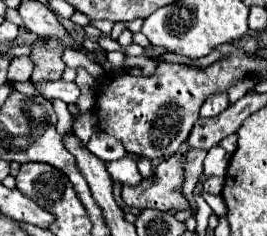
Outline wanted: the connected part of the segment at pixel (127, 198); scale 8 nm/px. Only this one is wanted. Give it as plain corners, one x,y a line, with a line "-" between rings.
176,153
158,165
158,171
152,179
144,179
138,187
124,187
122,201
136,209
188,209
190,205
182,195
182,183
182,153

